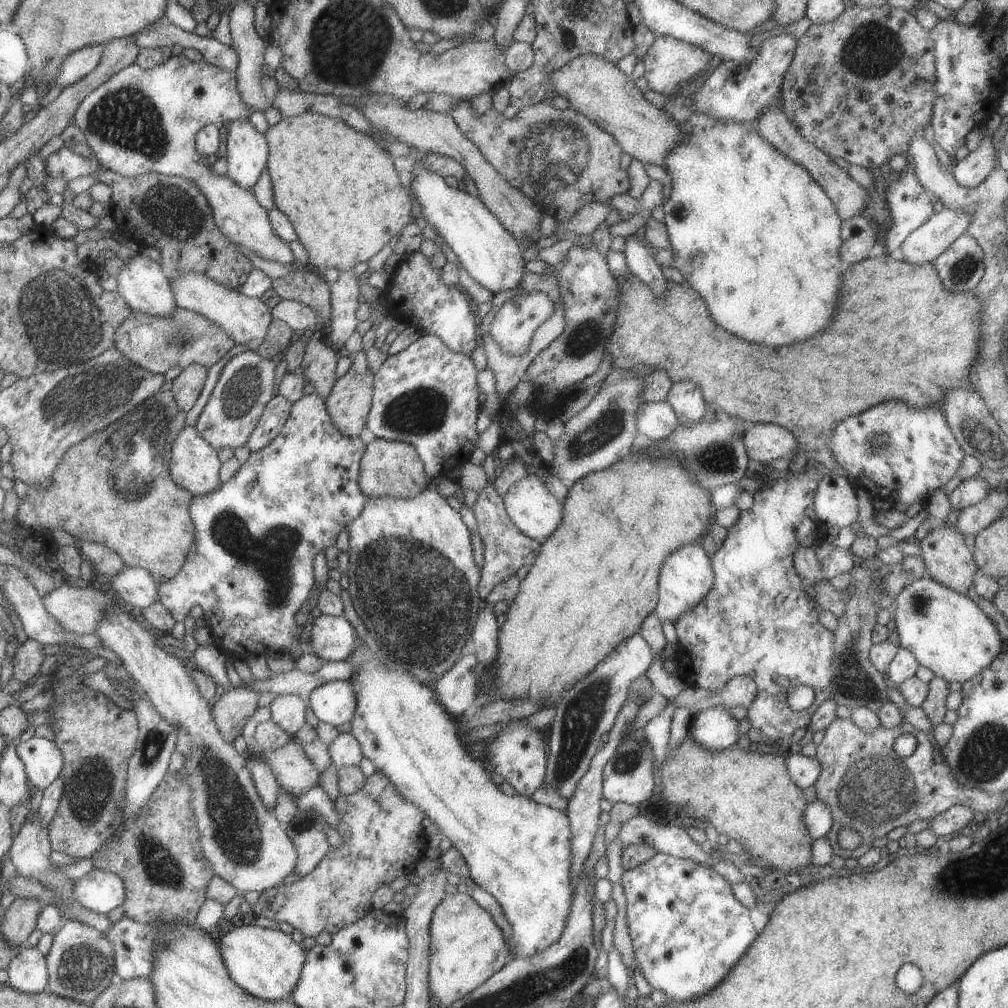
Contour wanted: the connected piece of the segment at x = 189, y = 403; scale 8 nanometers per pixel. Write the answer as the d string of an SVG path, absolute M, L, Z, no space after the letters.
M193 364L183 368L180 375L173 380L171 391L174 392L176 404L182 412L189 412L196 404L207 374L208 369L205 366Z

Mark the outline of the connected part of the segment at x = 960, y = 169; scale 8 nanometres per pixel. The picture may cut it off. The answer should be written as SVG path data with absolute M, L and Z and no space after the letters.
M986 132L986 138L980 147L974 152L970 152L963 160L957 161L953 176L958 184L976 188L995 169L997 146L990 142L990 138L990 132Z

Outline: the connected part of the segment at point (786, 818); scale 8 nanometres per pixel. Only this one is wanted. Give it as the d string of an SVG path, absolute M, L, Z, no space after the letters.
M688 733L679 747L667 747L666 758L659 770L657 800L666 798L675 808L678 806L676 809L679 812L685 811L688 816L693 813L694 816L710 822L718 833L734 838L750 855L766 860L774 869L796 873L798 869L811 864L813 840L804 826L804 810L808 800L804 797L803 789L790 778L786 755L746 750L737 745L728 746L726 750L710 750L698 744L692 734Z

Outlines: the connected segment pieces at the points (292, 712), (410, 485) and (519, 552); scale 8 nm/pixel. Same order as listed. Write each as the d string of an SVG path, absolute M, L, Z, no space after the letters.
M297 694L275 696L269 704L271 720L295 739L295 734L306 722L309 703Z
M376 437L370 442L360 461L360 478L358 484L362 494L370 498L393 496L394 498L414 498L428 488L424 463L414 446L408 443L389 441Z
M486 485L486 488L479 490L479 495L472 510L477 518L477 530L484 543L484 564L481 568L481 579L479 582L479 594L484 598L494 586L498 586L504 580L514 576L522 566L531 567L541 549L541 540L531 539L512 522L506 512L503 497L498 496L494 485Z

